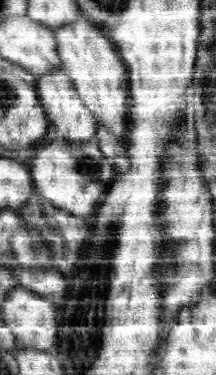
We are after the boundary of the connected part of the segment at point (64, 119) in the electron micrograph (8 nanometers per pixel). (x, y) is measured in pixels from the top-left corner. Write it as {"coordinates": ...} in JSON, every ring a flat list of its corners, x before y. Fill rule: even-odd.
{"coordinates":[[62,69,60,73,40,76,39,78,39,98,46,108,47,118,54,123,57,133,64,141,74,141,74,144,81,146,90,143,92,139,98,137,100,125,96,123,97,119,87,105,84,103,78,90,73,84,72,78]]}

